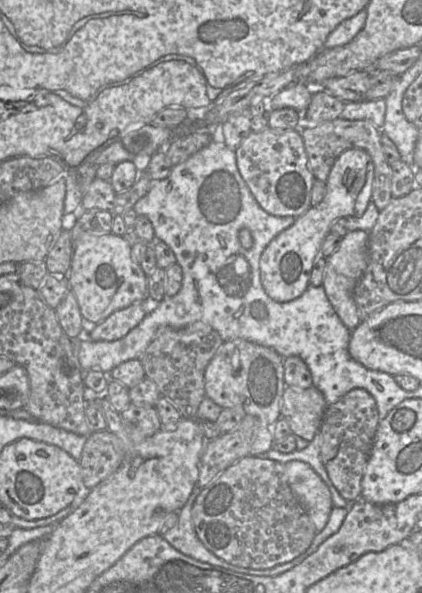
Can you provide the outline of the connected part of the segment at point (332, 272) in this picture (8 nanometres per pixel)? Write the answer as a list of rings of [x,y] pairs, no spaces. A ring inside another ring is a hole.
[[[347,231],[337,249],[326,258],[322,287],[334,311],[342,323],[352,331],[361,321],[353,299],[353,290],[362,277],[368,263],[369,232]]]

